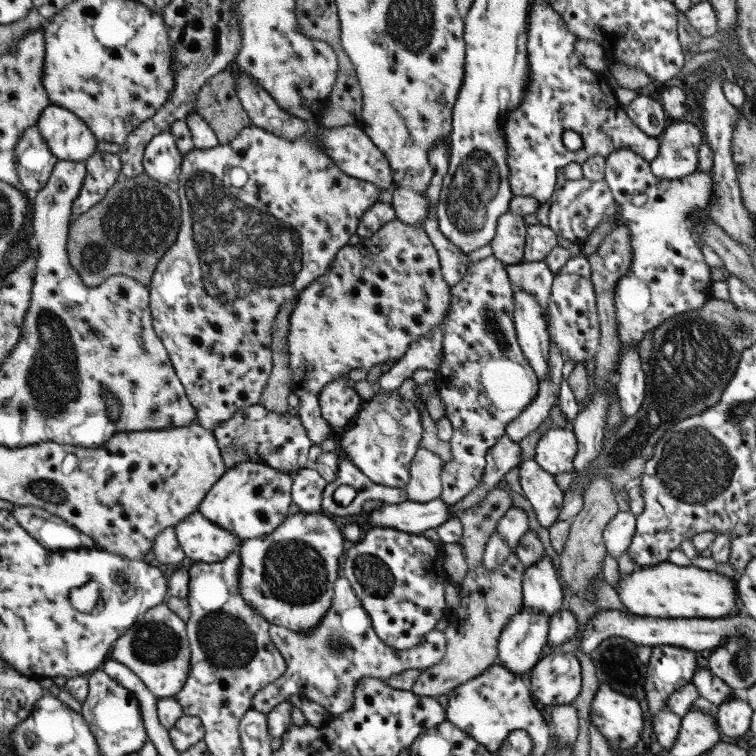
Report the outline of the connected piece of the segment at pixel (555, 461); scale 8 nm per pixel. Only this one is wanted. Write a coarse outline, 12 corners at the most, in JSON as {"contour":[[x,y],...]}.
{"contour":[[551,428],[533,459],[548,473],[573,470],[573,430]]}

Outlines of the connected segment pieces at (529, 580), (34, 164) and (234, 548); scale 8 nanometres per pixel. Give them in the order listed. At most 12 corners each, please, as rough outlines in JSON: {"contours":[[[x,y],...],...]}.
{"contours":[[[552,558],[524,571],[523,606],[551,617],[565,608]],[[38,125],[16,143],[20,184],[35,195],[59,161]],[[200,512],[175,526],[183,552],[221,562],[244,540]]]}

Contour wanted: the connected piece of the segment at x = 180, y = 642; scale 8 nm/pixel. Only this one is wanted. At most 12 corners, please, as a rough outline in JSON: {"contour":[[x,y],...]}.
{"contour":[[160,603],[120,635],[110,658],[158,699],[190,675],[187,624]]}

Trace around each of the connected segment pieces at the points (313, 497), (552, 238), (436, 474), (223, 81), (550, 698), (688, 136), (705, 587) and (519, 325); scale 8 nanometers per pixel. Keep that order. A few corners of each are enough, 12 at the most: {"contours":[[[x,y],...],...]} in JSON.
{"contours":[[[310,465],[292,477],[291,497],[302,512],[320,512],[327,485]],[[528,225],[522,262],[544,261],[561,240],[548,225]],[[419,448],[405,486],[410,501],[442,492],[440,456]],[[233,68],[202,86],[193,108],[220,145],[253,124]],[[555,650],[527,677],[542,705],[571,704],[581,690],[574,653]],[[669,121],[651,171],[664,180],[697,169],[697,122]],[[665,561],[620,576],[631,614],[728,617],[730,577]],[[514,288],[518,345],[540,381],[550,368],[542,308]]]}

